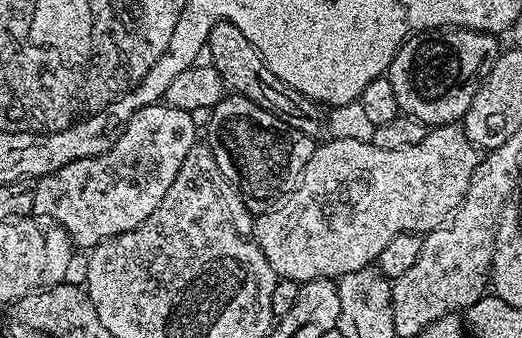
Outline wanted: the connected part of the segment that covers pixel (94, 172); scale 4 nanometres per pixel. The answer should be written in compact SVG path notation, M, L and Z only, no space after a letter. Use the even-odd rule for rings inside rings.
M165 102L137 110L114 137L108 152L74 160L34 181L34 215L48 216L55 220L67 231L72 244L79 250L96 248L103 240L141 226L141 222L145 222L145 218L149 218L149 214L161 206L161 198L169 194L169 186L173 186L173 178L177 178L177 170L181 170L181 162L185 162L185 154L189 154L191 147L197 143L195 120L192 113L177 110Z

